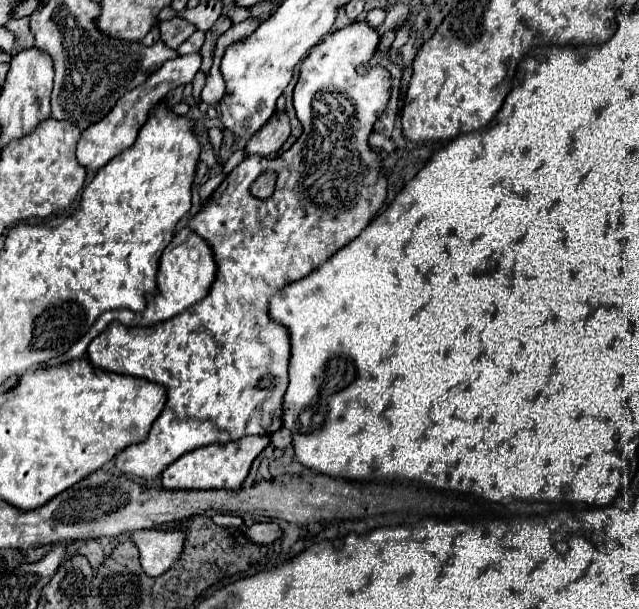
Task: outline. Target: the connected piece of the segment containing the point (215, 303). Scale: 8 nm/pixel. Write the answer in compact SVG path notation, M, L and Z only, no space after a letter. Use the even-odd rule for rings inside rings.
M365 21L351 23L345 29L329 33L303 61L301 75L295 85L293 107L297 111L297 119L303 125L303 135L289 151L275 159L255 155L245 157L215 189L205 209L189 221L189 227L213 247L217 259L217 279L209 295L181 315L157 325L125 327L121 323L109 323L105 331L91 341L87 359L95 367L143 377L163 385L167 391L165 409L155 419L147 439L117 453L115 467L123 475L157 479L165 467L169 467L181 455L195 451L197 447L229 443L245 435L271 435L283 427L281 401L289 381L289 335L281 325L269 319L269 297L285 285L307 277L335 251L359 237L385 203L387 179L381 173L381 159L371 151L367 139L373 131L373 123L387 107L391 79L389 71L383 67L373 67L363 75L357 71L357 67L363 65L363 57L367 53L361 49L371 49L373 57L377 45L379 33ZM263 171L275 171L277 185L271 197L259 201L249 191L253 181ZM309 195L329 195L329 209L321 211L323 207L313 207L315 203Z

